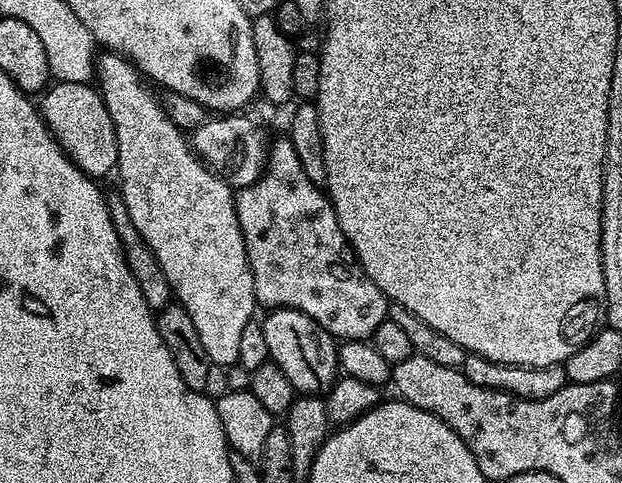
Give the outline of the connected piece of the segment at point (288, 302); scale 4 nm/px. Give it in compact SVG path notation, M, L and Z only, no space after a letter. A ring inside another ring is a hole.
M286 138L280 140L273 139L268 150L268 161L264 163L263 174L256 179L253 184L239 189L235 193L236 213L238 214L238 226L242 226L242 238L246 242L246 254L250 262L250 270L254 274L254 294L256 295L257 305L261 309L271 310L274 308L293 308L318 322L318 326L326 329L337 341L346 340L368 340L378 330L378 326L383 320L388 319L388 309L390 301L378 286L362 270L362 266L356 260L356 255L352 253L352 248L348 244L348 239L342 234L342 226L338 226L338 218L334 214L332 201L328 199L325 189L321 185L310 182L306 178L306 170L302 170L302 162L298 162L298 154L294 151L294 146Z

